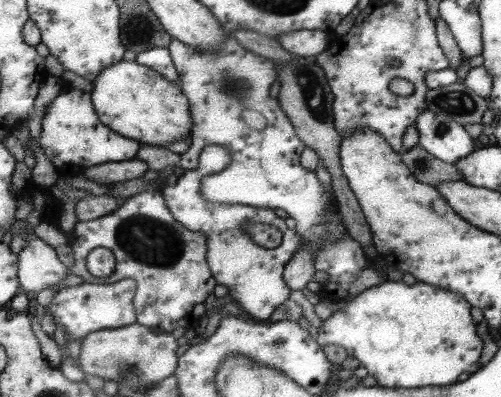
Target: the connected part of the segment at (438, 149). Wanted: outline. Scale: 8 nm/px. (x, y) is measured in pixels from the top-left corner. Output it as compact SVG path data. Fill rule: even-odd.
M423 111L415 119L413 127L419 139L417 147L437 157L439 163L455 165L457 161L461 161L461 157L473 153L473 139L463 131L459 123L447 119L445 115Z

